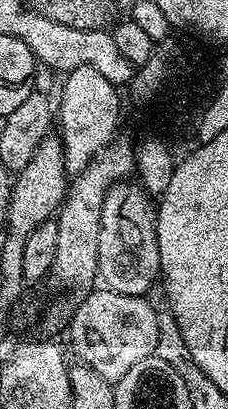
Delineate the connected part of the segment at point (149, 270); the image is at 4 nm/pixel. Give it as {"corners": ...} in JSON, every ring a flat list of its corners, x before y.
{"corners":[[114,182,103,197,103,205,99,208,97,278,106,289,121,292,121,296,141,298,156,285,159,274,159,249,155,239,156,207,142,185,132,182]]}

